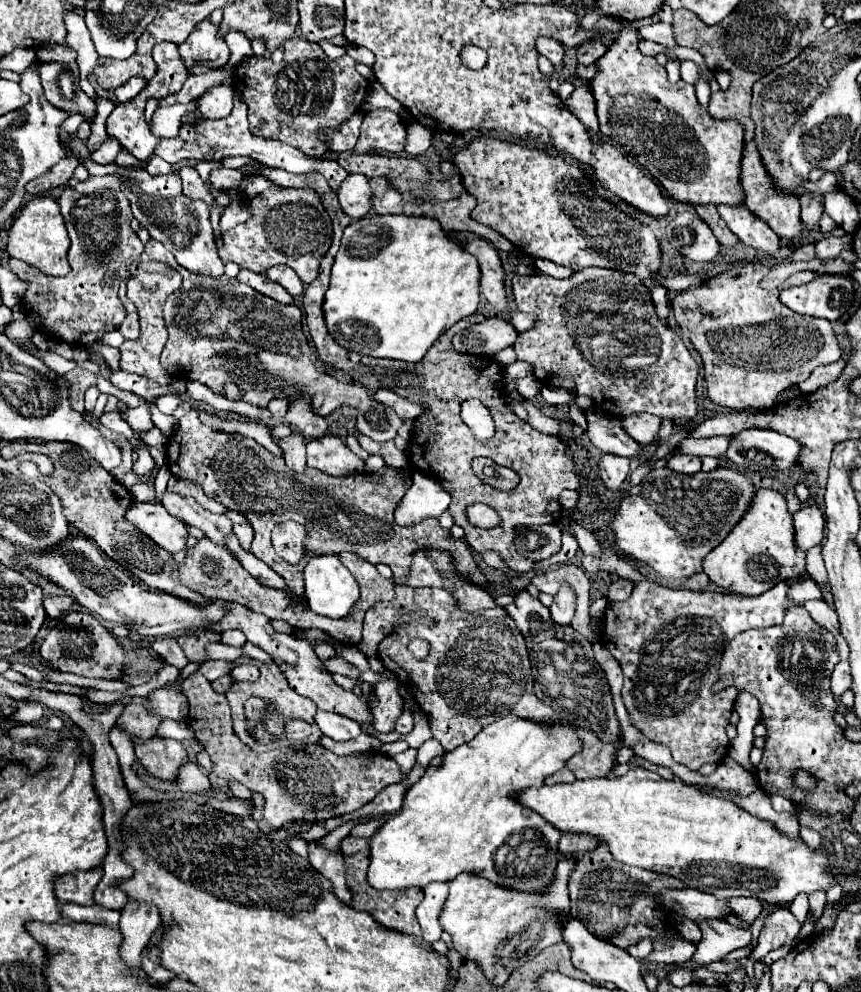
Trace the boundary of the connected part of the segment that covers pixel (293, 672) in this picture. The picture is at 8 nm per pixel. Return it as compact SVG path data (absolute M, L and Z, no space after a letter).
M224 602L226 606L226 614L222 616L220 622L216 624L210 624L210 630L212 632L224 632L228 628L238 628L246 634L248 642L252 642L254 646L262 648L264 652L268 652L276 666L286 674L288 678L288 684L302 696L310 698L316 702L316 706L320 710L328 710L328 712L336 712L340 716L346 716L350 720L356 720L358 724L372 724L372 712L370 712L370 706L366 700L358 698L354 692L350 690L344 690L340 688L334 680L332 680L332 674L324 668L322 660L316 656L314 648L310 642L306 640L298 640L294 636L288 636L288 634L280 634L280 632L274 632L270 620L264 616L264 614L258 614L258 612L252 612L248 610L246 606L240 606L236 602Z

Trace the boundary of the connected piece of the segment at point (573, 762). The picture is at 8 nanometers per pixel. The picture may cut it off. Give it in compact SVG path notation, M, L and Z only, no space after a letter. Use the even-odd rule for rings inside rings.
M578 728L578 736L584 742L584 750L574 758L570 758L566 766L574 772L578 780L608 776L610 766L614 764L614 744L602 742L598 736L580 728Z

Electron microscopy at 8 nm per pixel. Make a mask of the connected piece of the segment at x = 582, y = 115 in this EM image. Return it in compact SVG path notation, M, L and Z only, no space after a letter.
M576 88L570 98L566 100L566 106L568 110L580 118L580 122L592 130L598 130L598 118L596 118L596 102L594 102L594 96L590 92L590 88Z

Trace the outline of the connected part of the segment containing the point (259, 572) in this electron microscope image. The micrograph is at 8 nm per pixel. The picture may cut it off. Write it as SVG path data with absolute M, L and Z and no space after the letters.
M230 534L226 538L226 546L230 552L236 554L236 558L240 560L240 564L258 580L262 582L264 586L270 586L270 588L282 588L286 590L286 582L282 582L282 576L278 576L276 572L272 572L264 562L260 562L250 550L244 550L238 542L238 538L234 534Z

